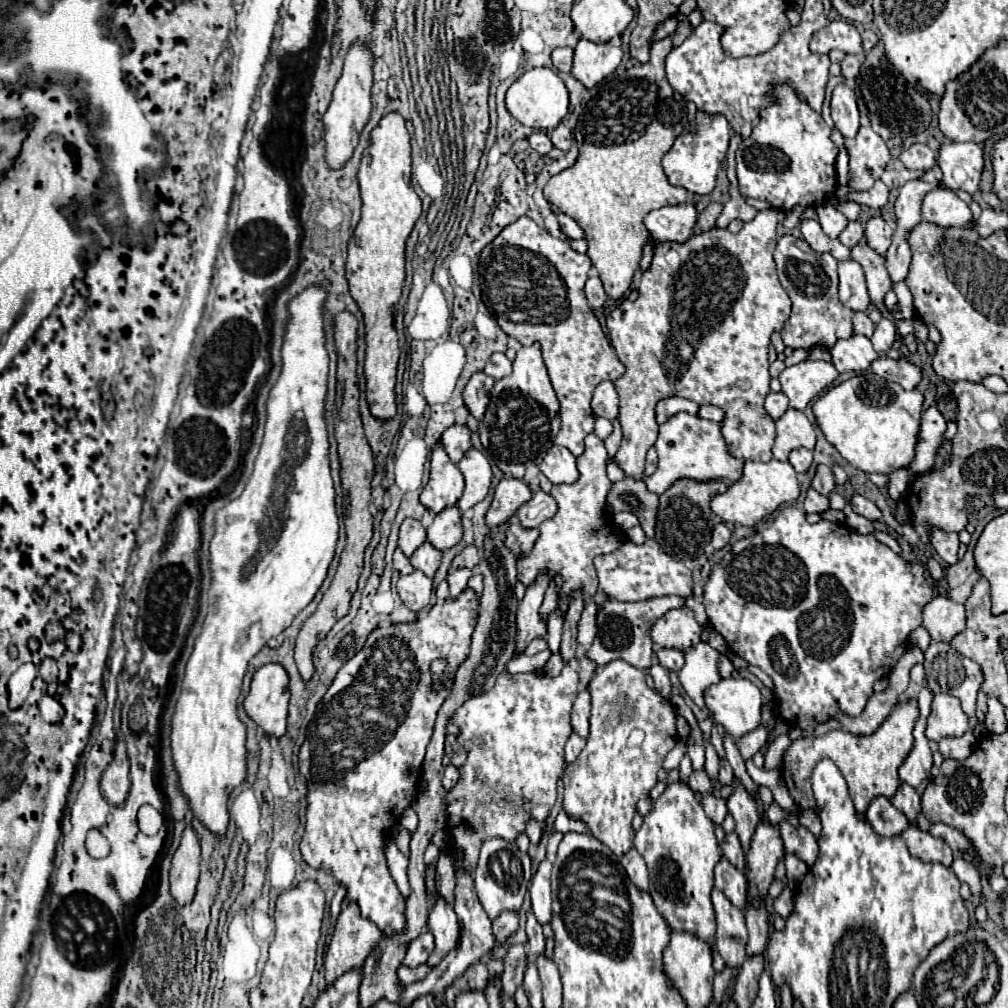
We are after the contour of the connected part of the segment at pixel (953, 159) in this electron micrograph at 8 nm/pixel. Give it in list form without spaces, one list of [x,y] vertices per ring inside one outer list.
[[[946,142],[940,146],[938,166],[944,174],[944,186],[974,194],[984,168],[984,146],[974,142]]]

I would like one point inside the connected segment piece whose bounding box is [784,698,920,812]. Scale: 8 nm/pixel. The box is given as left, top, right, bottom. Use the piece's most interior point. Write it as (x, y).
(870, 764)

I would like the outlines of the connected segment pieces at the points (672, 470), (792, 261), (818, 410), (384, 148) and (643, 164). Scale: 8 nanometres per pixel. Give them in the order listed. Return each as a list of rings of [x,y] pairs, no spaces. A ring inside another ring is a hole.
[[[678,412],[670,416],[664,424],[660,424],[660,432],[654,448],[658,452],[658,468],[644,482],[656,494],[664,494],[676,480],[682,478],[694,482],[728,480],[728,484],[734,484],[742,478],[744,460],[734,458],[730,454],[728,444],[722,436],[722,422],[710,422],[710,420],[702,420],[700,416],[690,416],[688,412]]]
[[[790,234],[778,240],[774,252],[780,284],[792,300],[792,314],[784,322],[782,340],[788,348],[810,350],[822,346],[830,350],[836,340],[852,336],[852,316],[854,312],[838,300],[838,272],[836,260],[830,254],[816,254],[804,240],[798,240]]]
[[[858,374],[852,376],[850,380],[838,384],[836,388],[824,392],[812,406],[816,424],[820,426],[822,434],[826,440],[858,470],[872,474],[890,474],[898,468],[908,468],[914,462],[916,456],[916,444],[918,444],[918,432],[920,432],[920,422],[922,422],[922,404],[924,404],[924,394],[920,390],[902,390],[896,382],[884,380],[876,374]]]
[[[388,114],[380,120],[380,124],[372,130],[372,146],[366,150],[360,170],[360,194],[362,194],[362,218],[354,230],[352,244],[348,244],[348,260],[346,260],[346,280],[350,286],[350,294],[358,304],[360,312],[364,314],[366,324],[366,364],[364,364],[364,378],[366,378],[366,400],[370,414],[386,422],[396,416],[396,366],[398,366],[398,336],[394,328],[394,306],[400,300],[402,286],[404,286],[404,250],[406,238],[410,236],[416,220],[422,214],[422,202],[410,184],[410,136],[404,126],[404,118],[400,114]]]
[[[666,36],[664,40],[652,44],[652,56],[646,64],[638,64],[636,68],[630,68],[624,74],[614,74],[602,80],[592,90],[592,98],[586,102],[580,114],[584,136],[584,142],[578,148],[580,156],[572,168],[554,174],[544,186],[544,198],[550,204],[558,206],[564,214],[574,218],[584,230],[588,242],[586,254],[598,270],[604,290],[612,300],[620,300],[624,296],[624,292],[632,284],[634,272],[640,268],[642,246],[648,240],[644,218],[652,210],[688,200],[688,190],[682,186],[672,186],[660,164],[662,156],[672,148],[674,140],[688,128],[686,100],[668,84],[664,74],[664,60],[670,50],[672,38]]]

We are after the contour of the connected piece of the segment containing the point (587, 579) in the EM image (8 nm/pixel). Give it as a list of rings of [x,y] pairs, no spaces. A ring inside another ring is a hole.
[[[596,434],[586,436],[586,452],[576,458],[580,478],[574,484],[552,486],[552,496],[558,502],[558,512],[554,518],[540,524],[540,538],[530,552],[518,556],[518,580],[524,586],[532,586],[542,574],[550,578],[550,584],[540,606],[540,618],[548,624],[552,612],[568,612],[574,592],[582,590],[584,598],[592,598],[598,590],[598,578],[594,568],[594,558],[600,554],[610,554],[624,544],[624,534],[616,528],[610,512],[606,510],[606,494],[612,488],[606,476],[606,466],[612,460],[604,448],[604,440]],[[556,576],[562,576],[562,586],[556,584]]]

